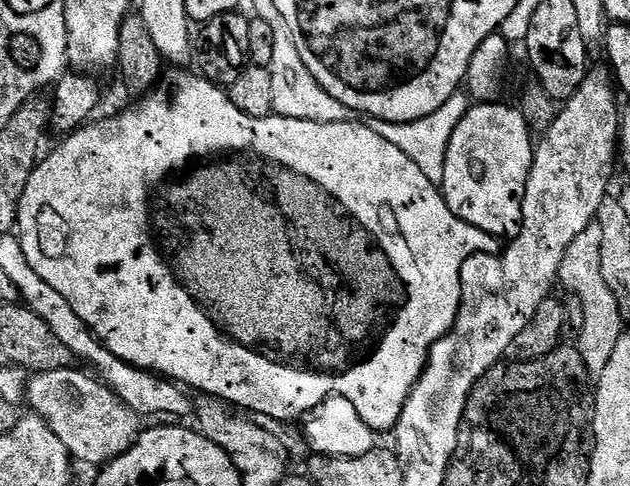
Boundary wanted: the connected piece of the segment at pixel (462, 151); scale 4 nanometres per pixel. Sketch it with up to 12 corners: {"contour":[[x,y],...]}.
{"contour":[[511,40],[468,61],[471,106],[440,184],[457,219],[495,237],[522,226],[536,146],[502,95]]}

